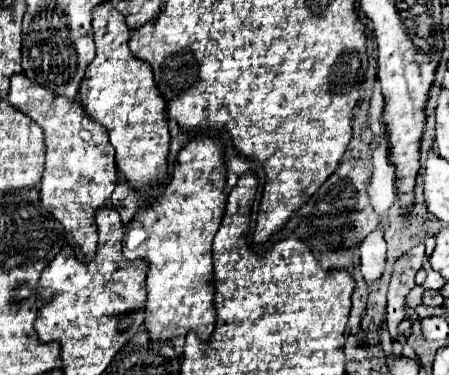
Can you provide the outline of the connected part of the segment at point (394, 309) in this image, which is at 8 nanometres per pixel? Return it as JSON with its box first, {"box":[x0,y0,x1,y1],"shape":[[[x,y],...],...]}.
{"box":[385,244,425,340],"shape":[[[419,244],[409,254],[399,258],[393,266],[393,276],[391,276],[389,292],[387,292],[389,304],[387,304],[387,316],[385,316],[391,340],[399,338],[397,328],[399,328],[401,320],[405,318],[405,308],[407,308],[405,298],[415,286],[415,274],[421,270],[423,256],[425,256],[425,246]]]}

